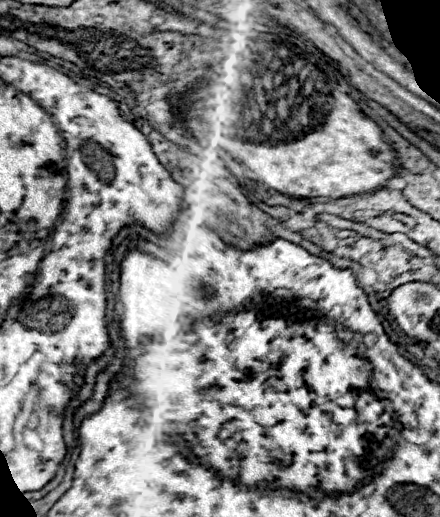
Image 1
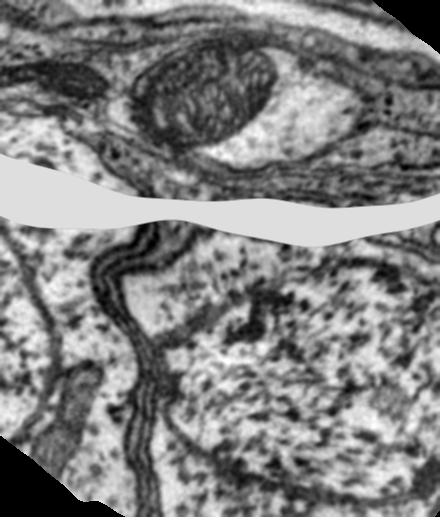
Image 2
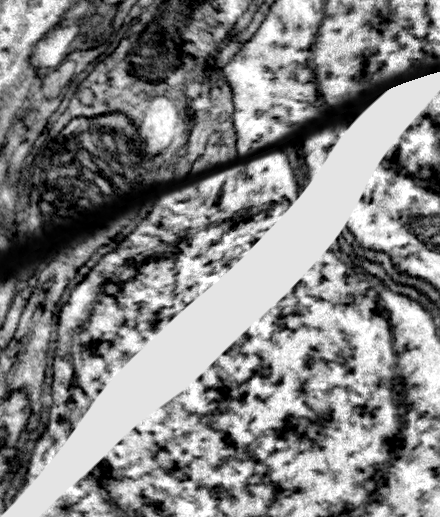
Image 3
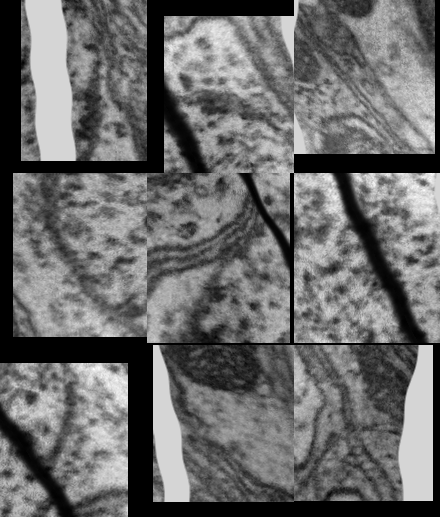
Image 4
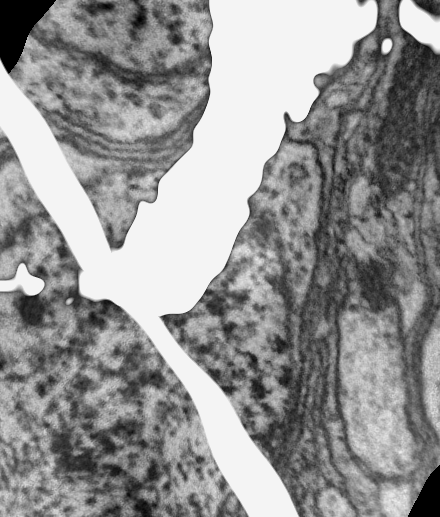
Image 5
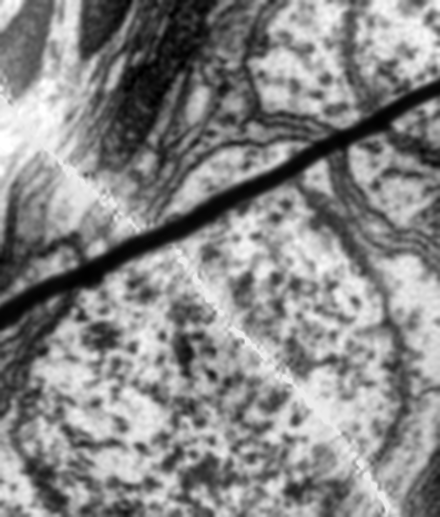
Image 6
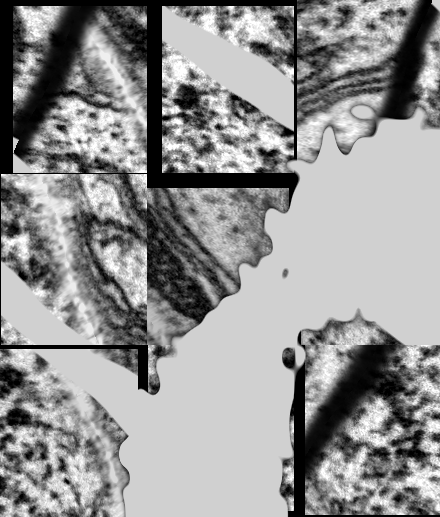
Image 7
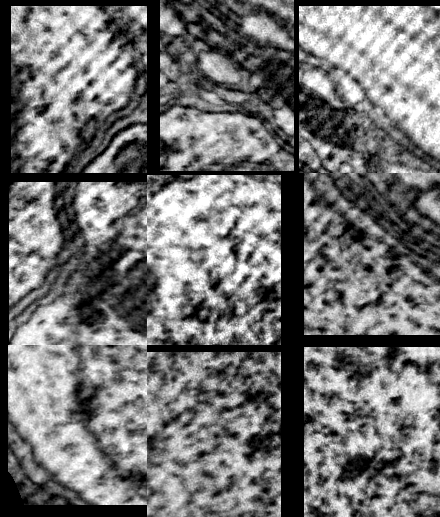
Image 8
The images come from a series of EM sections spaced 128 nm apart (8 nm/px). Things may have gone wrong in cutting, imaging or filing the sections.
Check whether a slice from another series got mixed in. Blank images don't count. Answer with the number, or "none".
none

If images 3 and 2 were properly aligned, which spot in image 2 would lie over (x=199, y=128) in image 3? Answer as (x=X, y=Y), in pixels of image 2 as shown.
(x=121, y=138)

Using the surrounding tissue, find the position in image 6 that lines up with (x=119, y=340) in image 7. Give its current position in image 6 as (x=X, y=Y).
(x=9, y=341)

